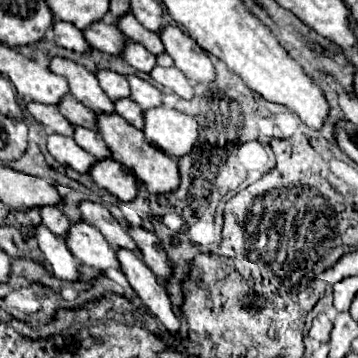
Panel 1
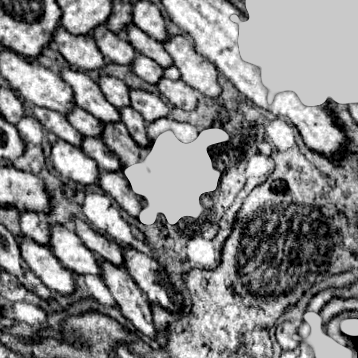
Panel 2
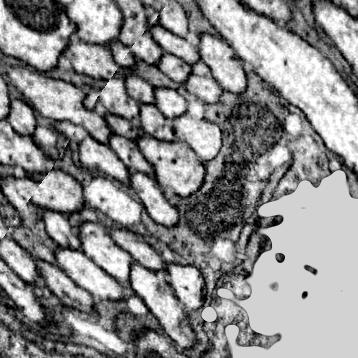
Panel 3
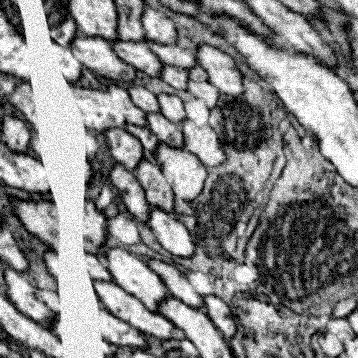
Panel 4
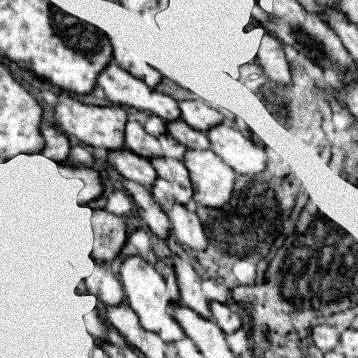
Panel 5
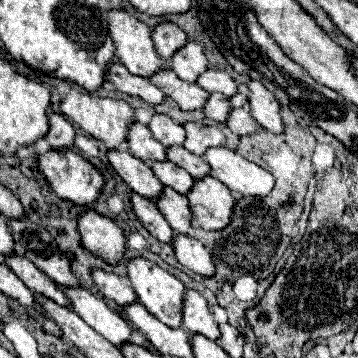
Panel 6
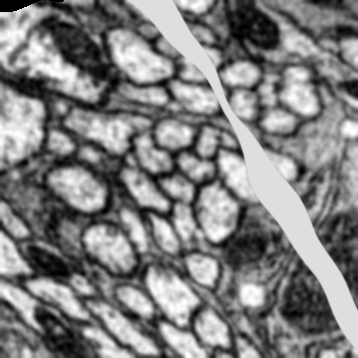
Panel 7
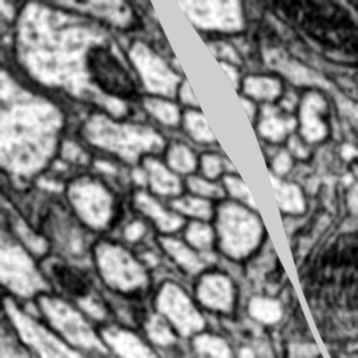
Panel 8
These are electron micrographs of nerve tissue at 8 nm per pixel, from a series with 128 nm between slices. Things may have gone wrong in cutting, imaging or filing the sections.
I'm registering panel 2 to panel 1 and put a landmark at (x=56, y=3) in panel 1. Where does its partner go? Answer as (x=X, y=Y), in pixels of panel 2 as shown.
(x=50, y=1)

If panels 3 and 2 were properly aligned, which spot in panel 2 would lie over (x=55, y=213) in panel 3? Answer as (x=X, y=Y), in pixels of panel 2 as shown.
(x=41, y=226)

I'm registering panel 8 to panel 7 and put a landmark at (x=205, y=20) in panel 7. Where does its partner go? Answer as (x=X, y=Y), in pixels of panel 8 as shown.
(x=214, y=27)

